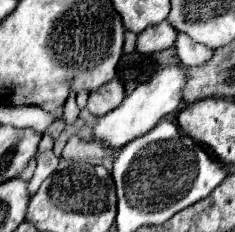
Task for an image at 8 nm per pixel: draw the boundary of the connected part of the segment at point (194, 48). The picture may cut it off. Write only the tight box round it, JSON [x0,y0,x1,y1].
[176,34,212,68]

